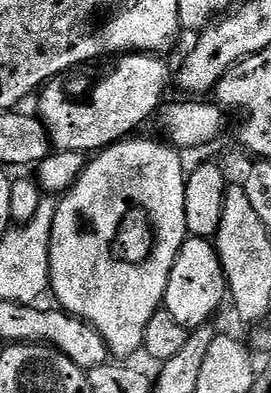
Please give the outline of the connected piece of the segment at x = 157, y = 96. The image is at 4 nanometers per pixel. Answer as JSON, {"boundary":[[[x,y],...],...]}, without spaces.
{"boundary":[[[125,53],[115,60],[116,71],[112,71],[92,92],[88,99],[71,99],[68,91],[64,88],[64,79],[57,77],[48,80],[39,92],[40,111],[38,118],[48,131],[49,138],[57,151],[83,151],[85,153],[99,153],[105,147],[110,147],[114,143],[127,139],[136,131],[148,118],[155,116],[165,102],[164,90],[168,83],[173,82],[174,71],[168,68],[167,58],[159,55],[149,55],[147,53]]]}

